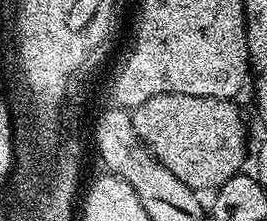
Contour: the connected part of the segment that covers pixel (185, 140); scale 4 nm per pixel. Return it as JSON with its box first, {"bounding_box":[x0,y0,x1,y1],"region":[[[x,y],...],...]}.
{"bounding_box":[134,94,246,192],"region":[[[161,94],[144,100],[144,104],[134,107],[134,133],[143,146],[176,180],[195,192],[213,192],[232,180],[243,169],[246,162],[246,122],[238,111],[237,101],[229,98],[205,98],[204,96],[184,96],[183,94]]]}

